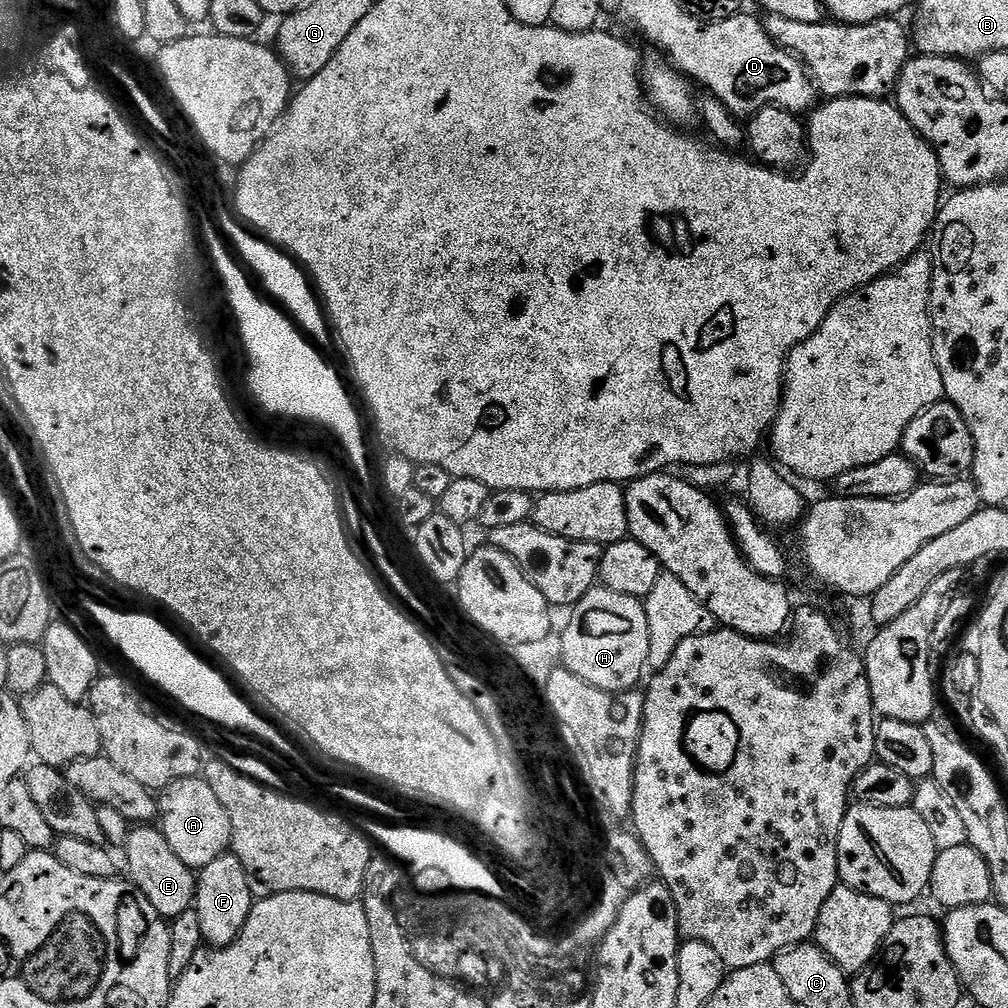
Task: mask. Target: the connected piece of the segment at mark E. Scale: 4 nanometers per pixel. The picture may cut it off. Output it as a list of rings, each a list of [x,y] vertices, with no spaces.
[[[136,826],[128,833],[128,842],[123,849],[128,859],[127,879],[146,894],[147,907],[153,908],[157,916],[175,918],[182,910],[193,907],[196,902],[197,873],[166,842],[164,833],[156,826]]]

